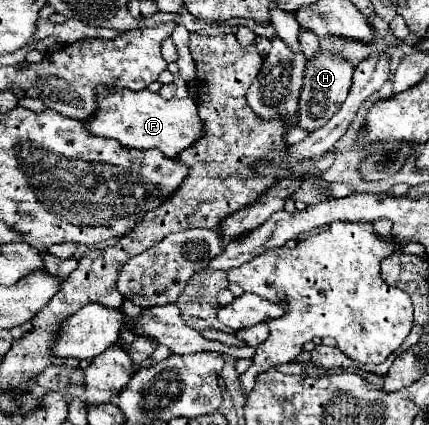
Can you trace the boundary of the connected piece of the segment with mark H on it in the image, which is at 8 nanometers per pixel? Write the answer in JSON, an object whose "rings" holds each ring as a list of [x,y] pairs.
{"rings":[[[319,51],[315,57],[307,59],[303,89],[301,89],[301,97],[299,97],[299,127],[307,129],[307,131],[315,131],[315,129],[323,127],[337,113],[341,103],[347,99],[353,73],[355,73],[353,63],[347,57],[331,53],[331,51],[327,51],[327,53]]]}

